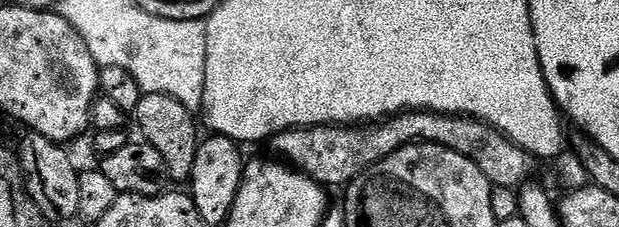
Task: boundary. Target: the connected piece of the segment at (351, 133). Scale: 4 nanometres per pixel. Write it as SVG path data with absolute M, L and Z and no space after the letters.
M406 111L404 113L394 113L392 117L382 120L380 123L370 124L368 127L316 125L303 129L288 129L268 138L267 146L269 145L270 151L274 153L270 154L278 162L292 167L317 185L322 187L330 187L329 185L344 187L350 181L354 181L365 169L370 169L375 163L387 159L387 155L391 155L408 145L416 145L418 143L445 147L451 151L457 151L459 155L463 155L467 159L471 159L471 163L475 163L475 167L479 167L479 171L483 171L483 175L487 175L487 179L494 189L517 191L532 178L529 176L532 175L533 165L535 165L533 156L523 152L517 145L507 140L499 130L493 129L489 125L484 125L482 121L477 121L474 117L464 115Z

